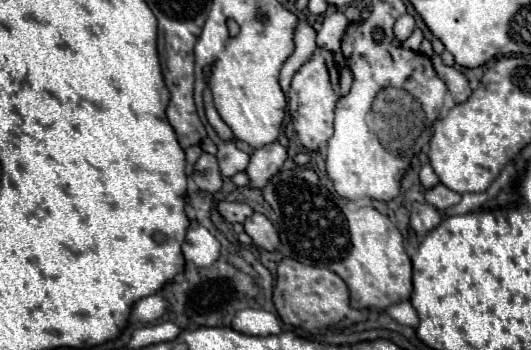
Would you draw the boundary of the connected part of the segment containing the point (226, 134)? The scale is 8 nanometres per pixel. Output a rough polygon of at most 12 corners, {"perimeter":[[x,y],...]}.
{"perimeter":[[208,87],[203,99],[208,122],[225,141],[232,131],[218,115]]}

